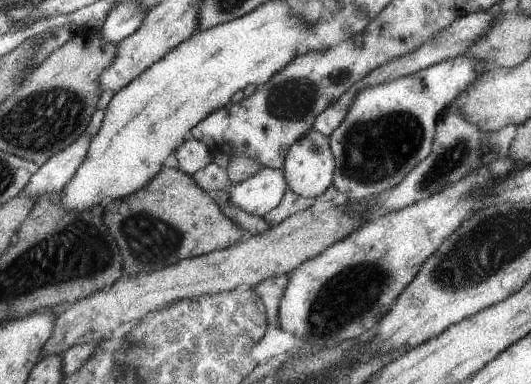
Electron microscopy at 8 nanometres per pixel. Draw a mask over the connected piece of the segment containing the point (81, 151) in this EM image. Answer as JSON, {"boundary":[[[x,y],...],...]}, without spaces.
{"boundary":[[[106,109],[96,110],[85,134],[76,143],[73,143],[73,146],[67,147],[62,153],[49,159],[49,162],[45,163],[40,171],[37,171],[37,174],[25,187],[27,195],[31,193],[31,195],[41,197],[45,193],[62,193],[67,187],[67,183],[74,179],[75,173],[87,159],[91,143],[103,125],[105,111]]]}

